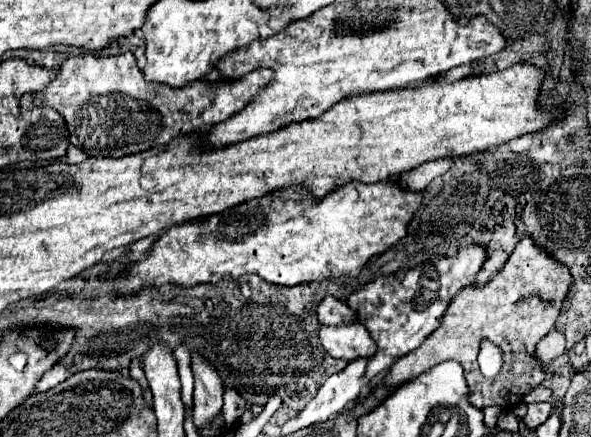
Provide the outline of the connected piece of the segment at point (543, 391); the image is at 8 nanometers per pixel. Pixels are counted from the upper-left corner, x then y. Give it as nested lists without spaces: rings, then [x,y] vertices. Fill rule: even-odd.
[[[540,385],[540,387],[536,387],[534,391],[530,391],[530,393],[526,393],[526,395],[524,395],[524,403],[534,403],[534,401],[550,401],[550,397],[552,397],[550,389]]]

